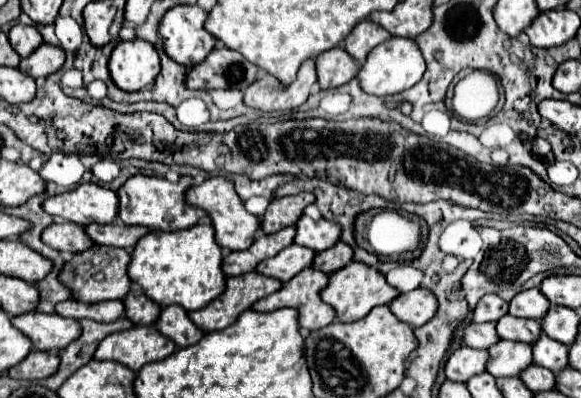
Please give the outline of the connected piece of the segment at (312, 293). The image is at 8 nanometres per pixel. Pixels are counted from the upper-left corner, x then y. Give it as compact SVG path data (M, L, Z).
M309 266L285 282L281 290L257 300L251 310L271 312L289 306L297 310L301 328L319 330L333 322L333 308L319 298L319 290L323 290L323 286L327 286L327 274Z

